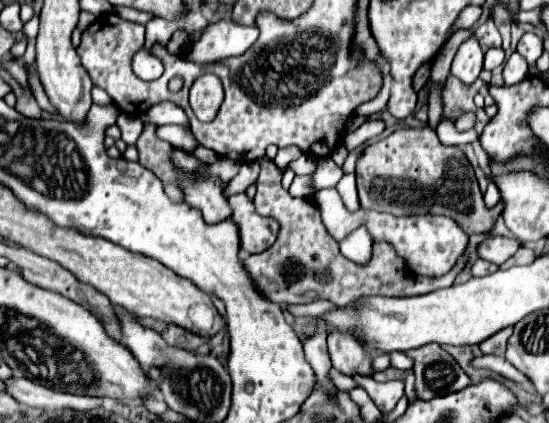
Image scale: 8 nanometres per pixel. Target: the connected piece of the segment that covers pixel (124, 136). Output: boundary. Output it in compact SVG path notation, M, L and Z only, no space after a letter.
M120 113L116 125L120 127L121 139L127 145L136 143L136 137L140 137L140 129L144 127L140 117L128 117L126 113Z

